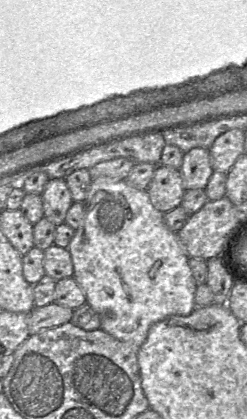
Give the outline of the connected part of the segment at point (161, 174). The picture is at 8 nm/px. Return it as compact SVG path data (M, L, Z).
M157 165L147 192L154 207L162 213L181 206L186 189L180 170Z

